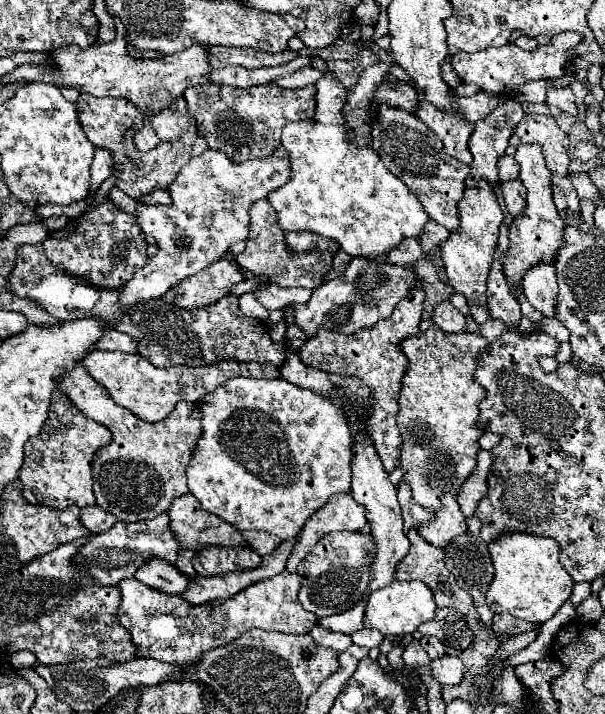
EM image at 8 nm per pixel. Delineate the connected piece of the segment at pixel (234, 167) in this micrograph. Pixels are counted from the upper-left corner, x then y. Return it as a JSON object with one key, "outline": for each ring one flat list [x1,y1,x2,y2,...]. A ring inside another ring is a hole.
{"outline":[[277,144,273,154,269,154,267,158,249,160,249,162,241,162,241,164,231,162,223,152,205,150,203,154,191,158,179,170,177,178,167,188,169,194,171,194,171,204,167,204,167,206,145,206,145,204,135,202,133,198,129,198,119,188,111,188,111,196,109,198,119,208,125,208,127,212,135,214,137,224,141,226,141,230,145,234,151,234,155,238,157,248,159,248,157,254,153,258,149,258,147,264,141,270,137,270,135,276,123,286,123,290,121,290,121,306,123,308,131,308,137,302,163,296,171,286,175,286,181,280,197,274,199,270,203,270,211,262,217,262,219,258,223,258,231,244,247,240,247,236,249,236,249,206,253,202,261,200,261,198,267,198,283,182,289,182,289,174,291,174,291,170,289,170,289,154,287,154,287,150,281,144]]}

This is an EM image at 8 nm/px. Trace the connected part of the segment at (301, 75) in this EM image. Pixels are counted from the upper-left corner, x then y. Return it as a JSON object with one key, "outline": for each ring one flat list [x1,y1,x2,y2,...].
{"outline":[[305,66,301,70,297,70,295,74,289,74,289,76,283,76,279,80,275,80,275,84,279,86,285,86,285,88,303,88,303,86,309,86,309,84,315,84,323,74,311,66]]}

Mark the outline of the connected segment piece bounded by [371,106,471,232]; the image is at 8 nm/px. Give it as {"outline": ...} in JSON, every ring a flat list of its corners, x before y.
{"outline":[[379,106,377,122,371,130,371,148,381,156,389,172,393,172,409,186,409,190,413,190,413,194,417,194,429,218,443,224,449,232,457,230,457,204,463,198,465,178,471,170,469,164,449,158,433,130,429,130,415,114,409,114,407,110,397,110,395,106]]}

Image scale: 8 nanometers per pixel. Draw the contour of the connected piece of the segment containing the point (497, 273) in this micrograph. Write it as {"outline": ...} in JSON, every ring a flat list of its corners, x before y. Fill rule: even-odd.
{"outline":[[497,254,493,260,493,266,489,270,489,282,487,282,487,310,491,318,497,318,505,322,507,326,519,324,519,304,509,294,509,286,503,278,503,264,499,262]]}

